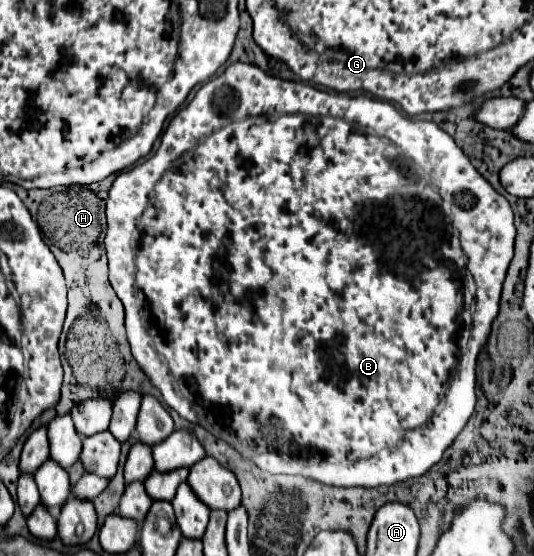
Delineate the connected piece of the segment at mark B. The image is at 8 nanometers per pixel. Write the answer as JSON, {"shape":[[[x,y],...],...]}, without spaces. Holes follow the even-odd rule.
{"shape":[[[234,62],[220,76],[206,82],[196,92],[194,100],[174,114],[162,134],[158,152],[154,152],[150,160],[122,172],[114,180],[106,200],[106,218],[110,284],[128,312],[126,328],[134,358],[152,384],[162,392],[164,402],[172,410],[190,422],[206,426],[214,436],[226,438],[228,444],[232,444],[244,458],[256,462],[264,472],[300,474],[336,486],[388,486],[428,472],[436,462],[440,462],[444,450],[454,442],[472,416],[476,404],[476,356],[486,344],[486,330],[490,332],[490,324],[498,314],[502,282],[514,256],[516,228],[510,202],[488,184],[488,180],[458,148],[454,138],[438,128],[438,124],[426,120],[414,122],[400,114],[392,104],[376,98],[318,90],[304,82],[268,76],[254,64]],[[444,206],[450,206],[450,212],[446,212]],[[468,274],[474,276],[474,286],[478,284],[480,292],[486,292],[486,306],[476,304],[478,314],[470,318],[468,334],[464,328],[462,348],[462,344],[458,344],[458,316],[466,302],[464,278]],[[136,314],[140,316],[140,326],[144,330],[134,332],[130,328],[138,324],[134,320]],[[472,340],[474,348],[466,346],[466,342],[470,344]]]}

